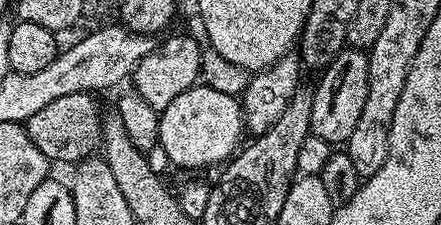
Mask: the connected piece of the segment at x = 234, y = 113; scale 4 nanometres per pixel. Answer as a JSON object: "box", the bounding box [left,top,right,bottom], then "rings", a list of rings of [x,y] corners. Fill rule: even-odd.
{"box":[157,83,246,169],"rings":[[[204,83],[194,85],[167,103],[167,107],[160,110],[157,126],[157,140],[163,151],[167,151],[170,166],[178,165],[181,169],[205,169],[208,165],[220,166],[228,162],[242,144],[241,133],[246,132],[240,100]]]}

